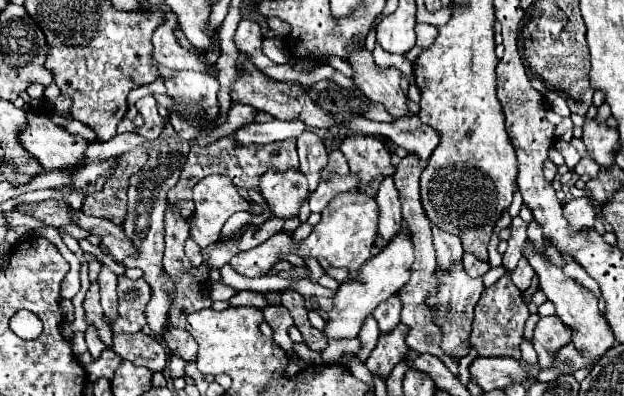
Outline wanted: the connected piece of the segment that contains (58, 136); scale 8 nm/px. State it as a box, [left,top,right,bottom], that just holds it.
[21,111,89,171]

